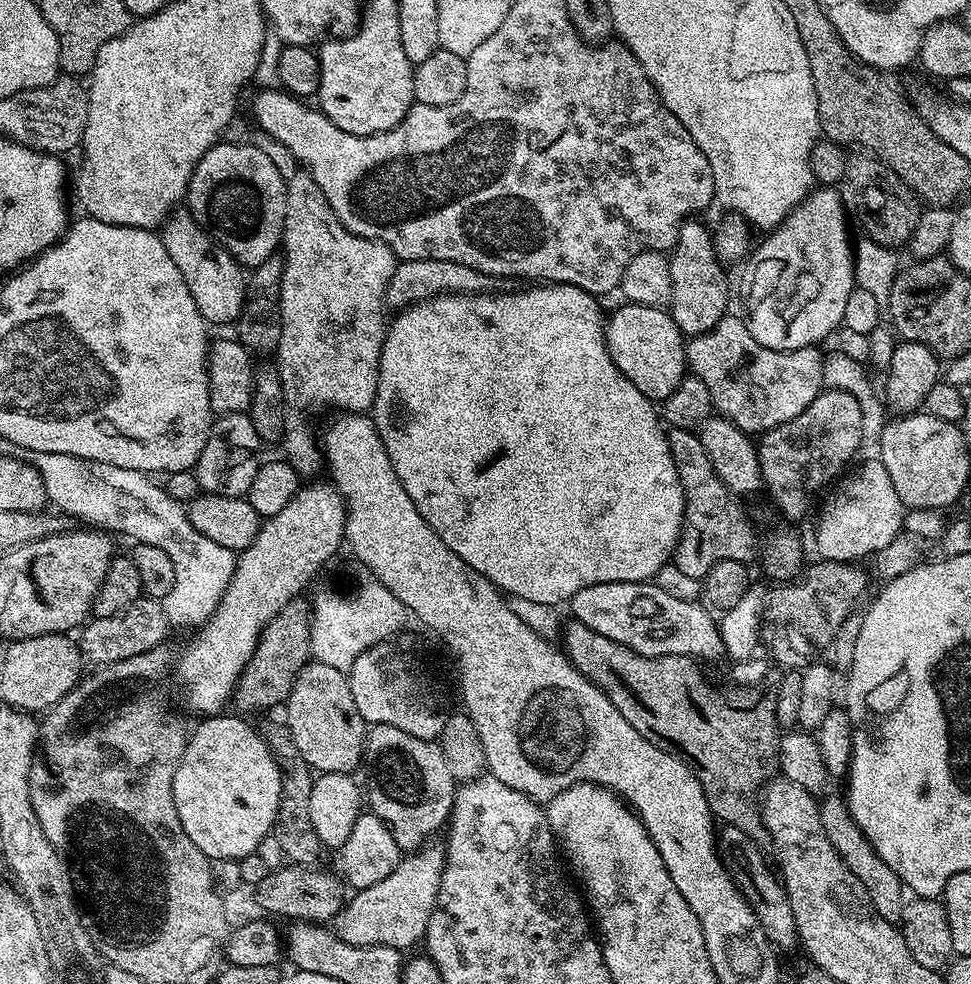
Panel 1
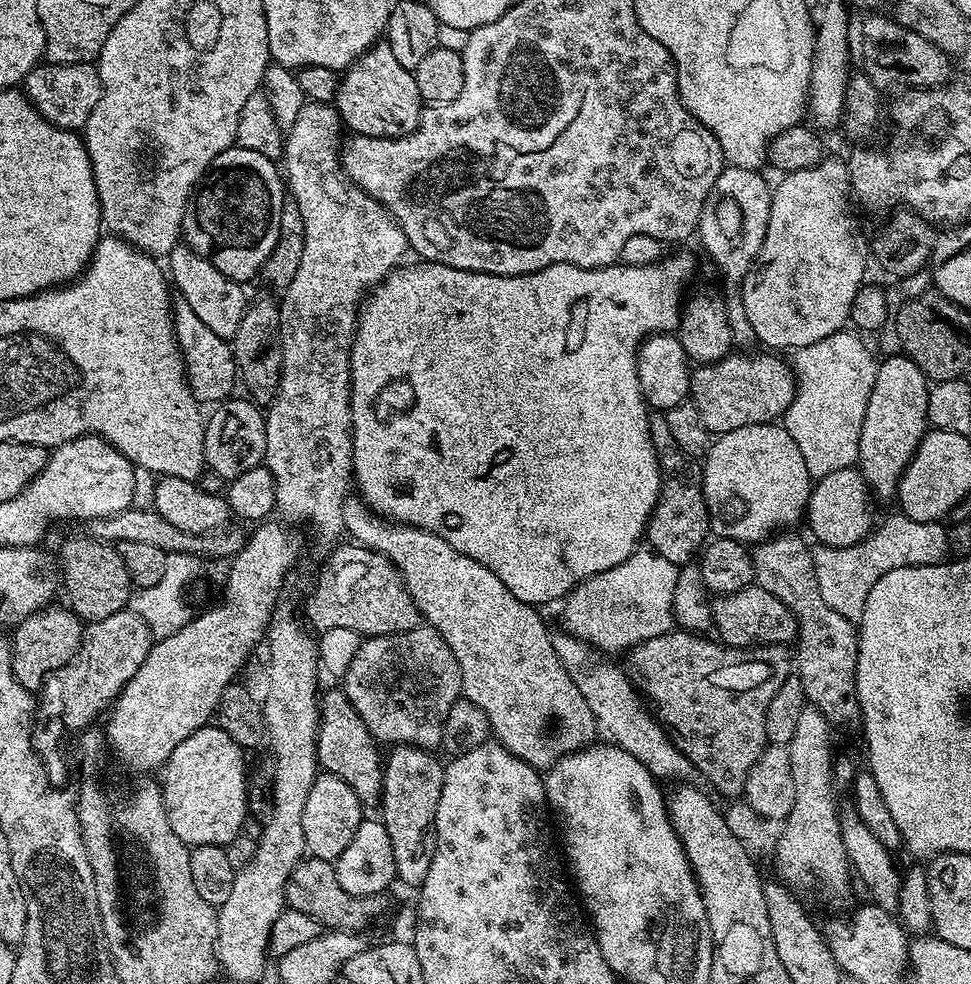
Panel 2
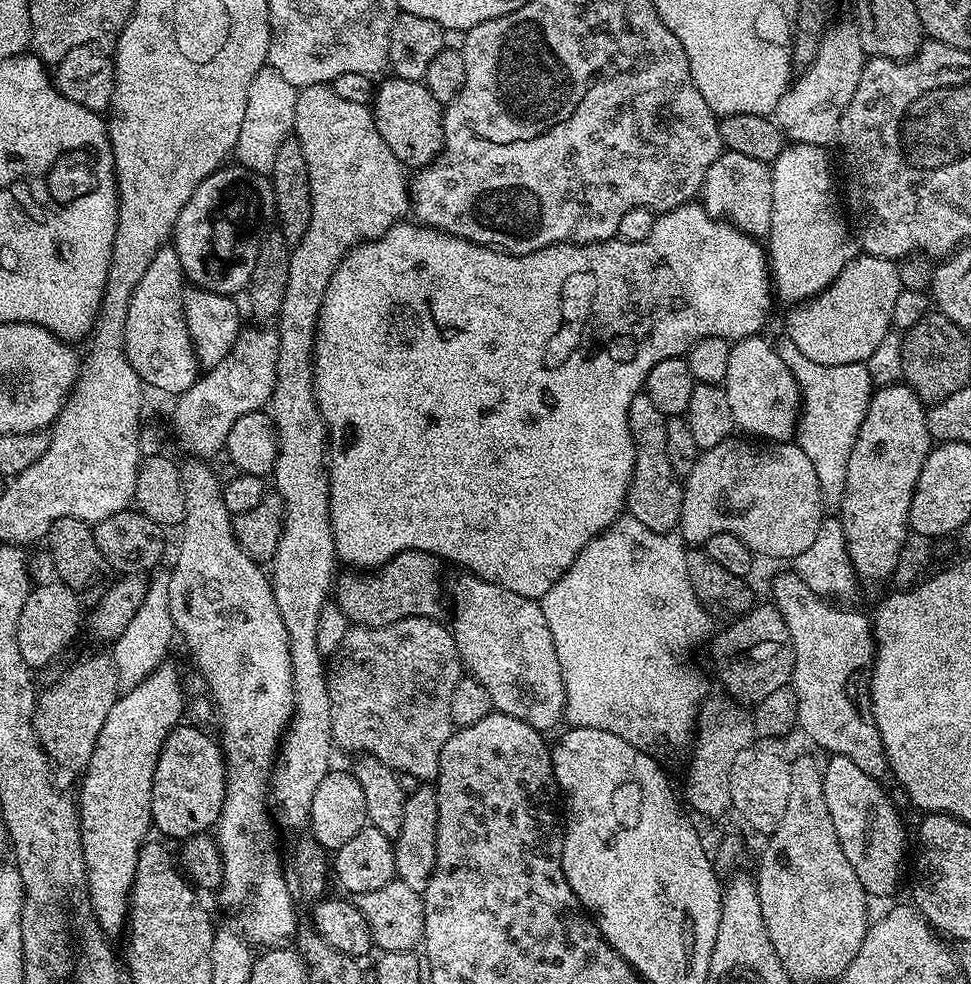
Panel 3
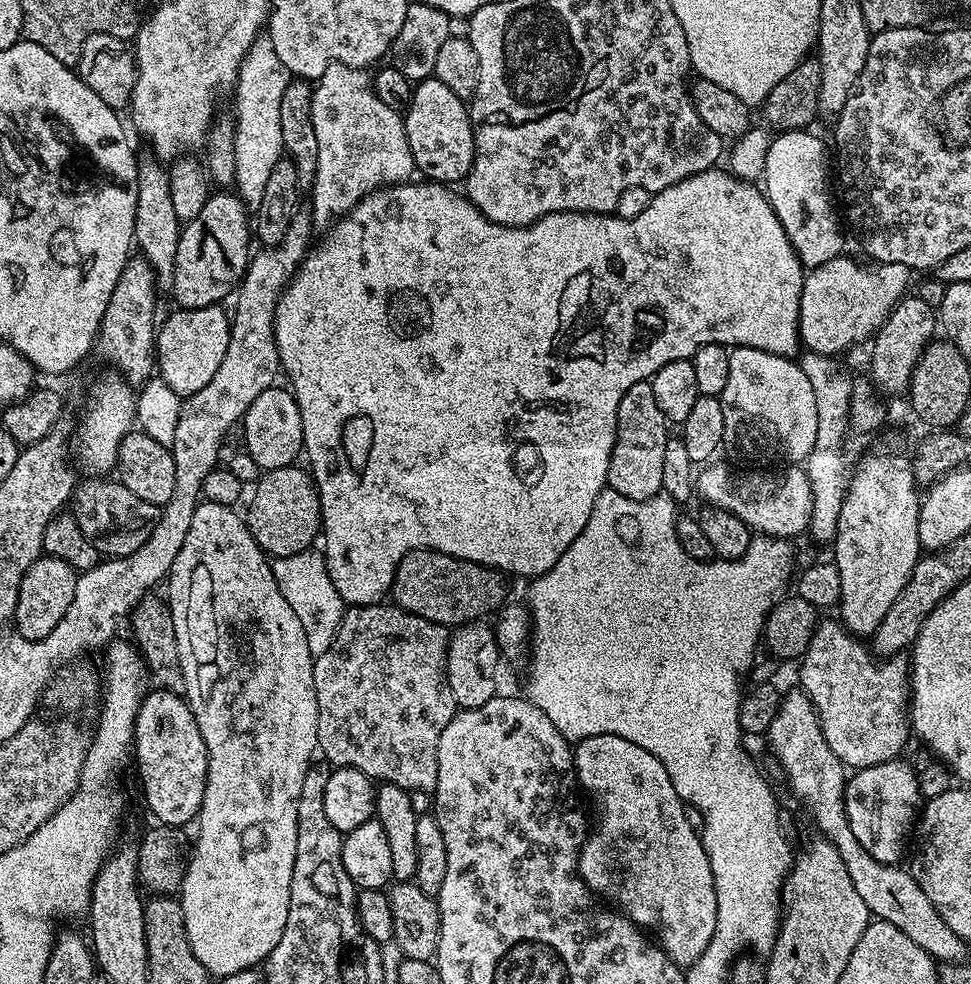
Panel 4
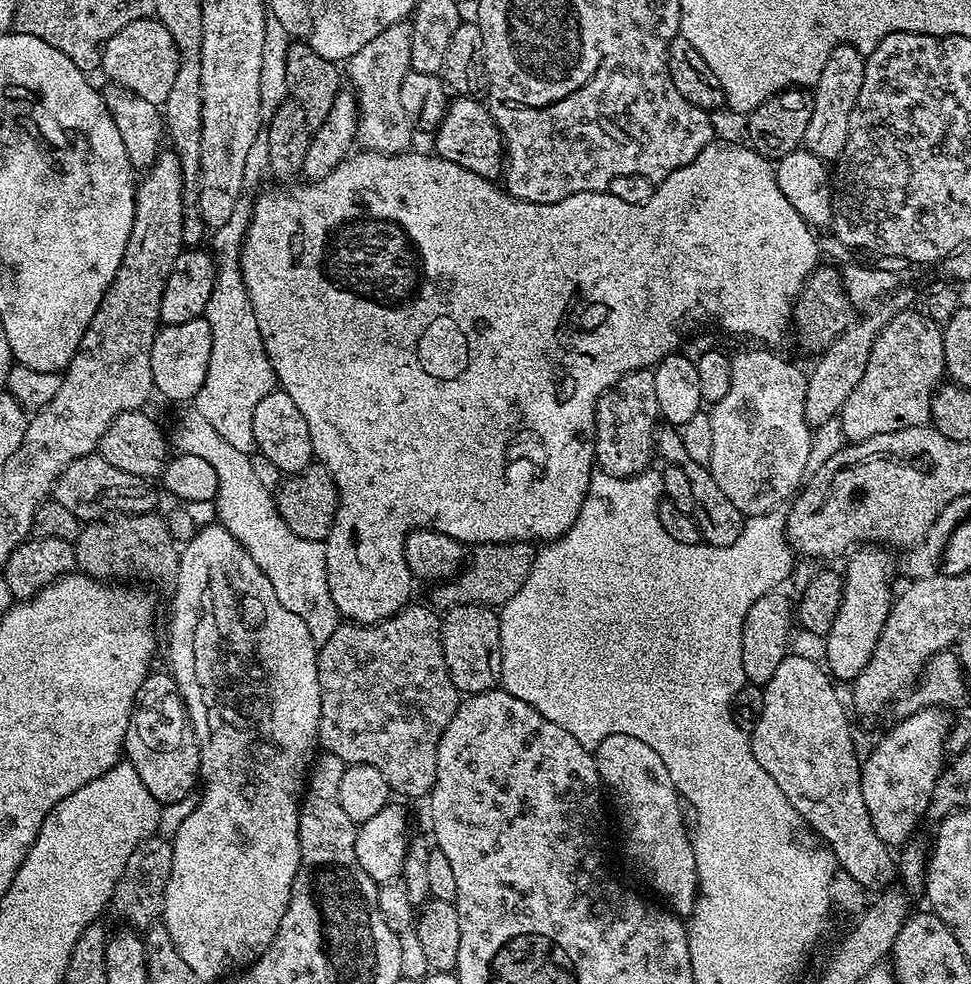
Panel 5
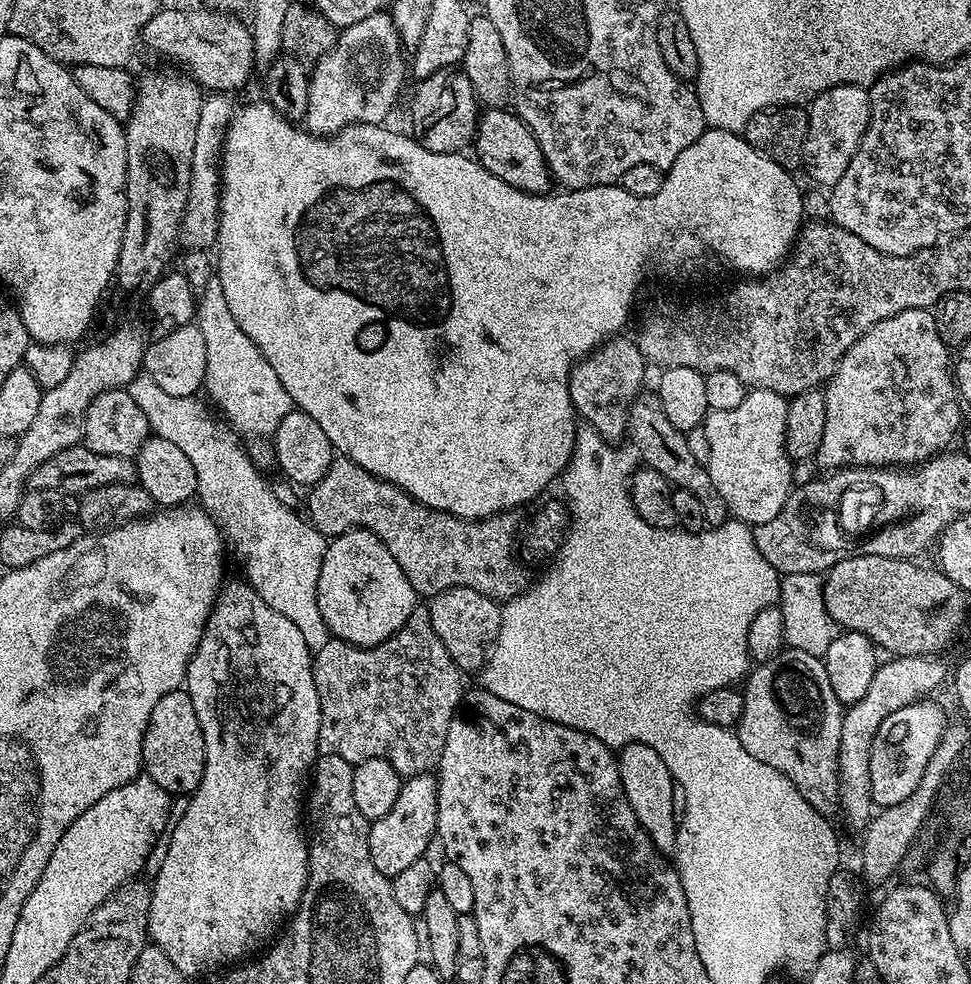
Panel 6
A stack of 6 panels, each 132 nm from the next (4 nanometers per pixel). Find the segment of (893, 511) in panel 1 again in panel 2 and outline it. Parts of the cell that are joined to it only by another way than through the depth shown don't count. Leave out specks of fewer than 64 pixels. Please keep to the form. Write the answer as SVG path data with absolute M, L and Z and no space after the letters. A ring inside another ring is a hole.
M846 467L834 471L819 479L810 494L806 523L821 545L846 547L854 545L870 534L874 526L872 522L871 491L864 477L855 467Z

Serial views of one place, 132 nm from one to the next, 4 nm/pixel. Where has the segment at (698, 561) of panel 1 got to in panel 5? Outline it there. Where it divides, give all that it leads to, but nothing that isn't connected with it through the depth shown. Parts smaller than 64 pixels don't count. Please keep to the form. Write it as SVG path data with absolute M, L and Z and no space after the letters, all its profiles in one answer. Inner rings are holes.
M652 368L628 372L617 382L615 390L603 392L596 403L595 467L601 472L614 474L616 478L637 476L645 471L651 465L648 463L654 460L654 433L660 419Z

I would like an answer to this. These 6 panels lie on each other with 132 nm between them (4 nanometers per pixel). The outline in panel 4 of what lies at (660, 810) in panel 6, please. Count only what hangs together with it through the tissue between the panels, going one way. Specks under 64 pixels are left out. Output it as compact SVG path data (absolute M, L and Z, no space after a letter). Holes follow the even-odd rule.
M598 734L594 738L579 741L575 745L574 755L579 787L583 791L585 788L596 799L596 808L600 811L600 817L594 820L594 827L580 851L580 877L597 897L609 896L617 904L613 905L629 920L633 920L640 929L649 933L656 932L655 939L673 962L681 966L695 964L698 958L702 958L706 946L710 946L710 938L714 938L714 926L718 922L718 898L714 890L714 874L710 870L710 858L706 858L701 833L697 829L696 832L692 829L692 824L688 821L689 813L686 811L686 805L680 799L678 790L674 790L674 782L670 782L670 774L666 774L666 766L662 766L662 762L658 762L658 758L650 754L650 750L642 750L642 746L634 746L634 742L626 742L626 738L618 738L615 734Z

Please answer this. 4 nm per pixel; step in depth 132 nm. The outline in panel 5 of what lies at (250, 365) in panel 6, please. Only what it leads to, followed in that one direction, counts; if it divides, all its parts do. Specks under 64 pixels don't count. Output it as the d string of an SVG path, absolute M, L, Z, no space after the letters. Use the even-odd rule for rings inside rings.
M249 193L240 195L234 202L228 221L216 228L210 238L210 252L216 264L216 276L202 317L210 326L210 363L207 367L206 382L192 401L196 412L202 414L202 418L205 418L230 446L237 447L246 454L253 453L256 448L252 432L254 410L258 403L278 386L240 270L241 248L249 222L252 221L254 204L255 199Z

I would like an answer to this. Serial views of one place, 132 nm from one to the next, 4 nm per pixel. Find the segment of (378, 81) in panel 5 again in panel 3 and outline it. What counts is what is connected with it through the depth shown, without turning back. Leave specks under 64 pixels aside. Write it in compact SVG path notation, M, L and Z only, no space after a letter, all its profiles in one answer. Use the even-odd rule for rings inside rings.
M315 84L309 88L301 88L297 91L296 109L294 110L292 127L294 129L294 137L296 141L300 143L302 148L302 155L306 157L308 181L310 182L310 206L312 209L310 210L310 226L306 230L306 234L302 240L296 243L291 249L291 256L289 258L289 278L286 281L285 297L282 298L282 306L278 315L280 349L278 350L278 366L276 367L276 385L272 391L272 398L270 401L270 417L275 428L277 442L276 461L273 464L270 476L271 479L276 479L276 488L274 488L275 495L279 496L280 499L284 501L284 525L282 526L282 534L278 538L278 550L273 554L270 561L270 567L272 567L272 572L270 571L270 579L272 582L274 602L278 608L278 614L282 616L282 626L286 626L288 649L290 650L290 666L292 667L292 685L296 691L296 703L292 705L292 721L288 724L287 732L284 733L284 738L280 745L275 765L272 769L270 800L274 805L275 811L276 808L280 811L281 822L288 828L296 828L300 823L303 825L305 821L307 821L308 815L310 814L310 802L314 802L314 790L318 786L318 782L322 782L322 778L326 778L326 774L330 771L328 755L330 755L331 752L334 752L332 731L330 730L328 673L326 671L325 657L321 656L320 651L318 650L317 628L320 611L326 606L327 600L324 599L326 599L327 596L329 599L330 593L334 588L334 577L337 575L336 564L338 565L338 557L336 554L336 547L334 546L334 534L332 533L332 523L330 522L330 498L328 497L328 469L326 467L328 427L324 425L324 419L318 410L318 402L316 401L314 386L312 385L312 353L316 346L316 323L320 317L320 307L324 301L326 286L330 282L334 270L338 270L338 266L344 261L345 256L348 255L348 251L350 251L351 248L356 247L358 244L363 244L366 240L376 240L382 234L386 234L386 230L390 230L395 224L401 223L410 212L410 180L406 175L406 169L404 165L400 163L398 158L394 158L394 150L390 150L390 146L386 146L386 142L382 142L382 134L378 134L378 126L376 125L376 120L372 117L372 110L369 105L359 104L358 102L349 102L347 98L338 98L338 94L334 94L334 90L328 84Z

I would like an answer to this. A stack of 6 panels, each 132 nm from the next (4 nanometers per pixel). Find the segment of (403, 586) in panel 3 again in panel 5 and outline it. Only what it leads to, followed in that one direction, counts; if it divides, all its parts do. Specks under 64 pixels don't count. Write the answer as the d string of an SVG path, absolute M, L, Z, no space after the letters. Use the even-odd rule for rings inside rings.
M528 542L510 544L478 544L471 549L470 559L455 576L437 583L432 592L431 607L447 610L459 604L486 604L503 606L518 590L532 569L537 549Z

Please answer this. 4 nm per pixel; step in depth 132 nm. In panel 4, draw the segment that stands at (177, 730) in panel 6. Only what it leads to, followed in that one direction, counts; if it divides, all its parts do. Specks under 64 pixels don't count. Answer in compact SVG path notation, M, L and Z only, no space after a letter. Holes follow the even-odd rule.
M152 690L144 697L136 715L134 764L135 760L136 772L140 775L141 786L144 787L144 800L148 803L149 810L156 815L155 819L161 824L191 825L200 815L202 798L206 794L208 755L206 742L202 742L202 734L198 730L198 722L194 722L194 714L183 695L170 691Z

